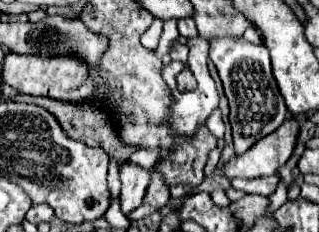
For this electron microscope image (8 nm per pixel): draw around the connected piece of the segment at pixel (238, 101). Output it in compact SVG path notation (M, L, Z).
M213 38L209 44L209 58L217 66L231 108L229 122L233 128L235 152L241 154L243 150L249 150L259 138L277 130L287 118L287 108L271 74L269 52L263 44L251 44L245 38Z

